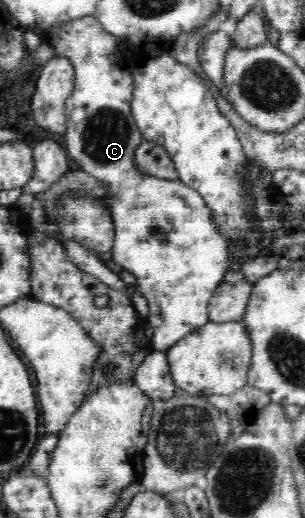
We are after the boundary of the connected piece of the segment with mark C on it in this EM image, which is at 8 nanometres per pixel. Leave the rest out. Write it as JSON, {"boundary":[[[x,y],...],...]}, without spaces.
{"boundary":[[[94,17],[74,20],[64,26],[54,27],[52,31],[41,36],[43,42],[51,43],[55,47],[55,52],[58,56],[68,58],[73,63],[75,69],[75,83],[74,88],[72,88],[73,92],[65,103],[66,115],[70,116],[71,111],[78,109],[78,107],[84,109],[84,113],[86,113],[86,117],[84,117],[82,122],[73,124],[69,123],[65,130],[65,151],[67,152],[68,157],[78,165],[79,171],[86,172],[88,175],[92,176],[96,182],[98,182],[98,185],[106,188],[105,199],[108,201],[108,206],[111,209],[113,222],[116,228],[114,247],[111,251],[112,266],[118,270],[129,271],[134,275],[134,277],[136,277],[133,284],[135,292],[138,292],[138,294],[146,300],[146,306],[148,306],[148,315],[143,322],[149,325],[150,329],[152,329],[153,335],[150,338],[151,345],[154,347],[154,350],[167,352],[174,348],[174,345],[182,343],[182,339],[188,339],[188,335],[194,334],[194,332],[198,331],[200,327],[210,323],[210,300],[214,297],[217,289],[221,287],[221,281],[225,278],[225,275],[232,271],[230,261],[232,261],[233,249],[229,245],[227,239],[222,238],[220,232],[216,230],[216,226],[210,217],[210,209],[206,206],[204,199],[198,195],[198,192],[194,191],[194,189],[187,185],[184,185],[180,180],[170,181],[160,179],[153,175],[146,174],[140,167],[138,167],[135,155],[136,151],[140,149],[142,142],[145,139],[135,123],[132,110],[130,110],[130,103],[132,103],[132,97],[134,97],[134,81],[132,81],[132,75],[124,69],[124,65],[122,65],[121,62],[118,63],[118,61],[122,61],[122,53],[120,52],[118,44],[116,44],[116,37],[104,30],[102,25],[100,25],[98,20]]]}

